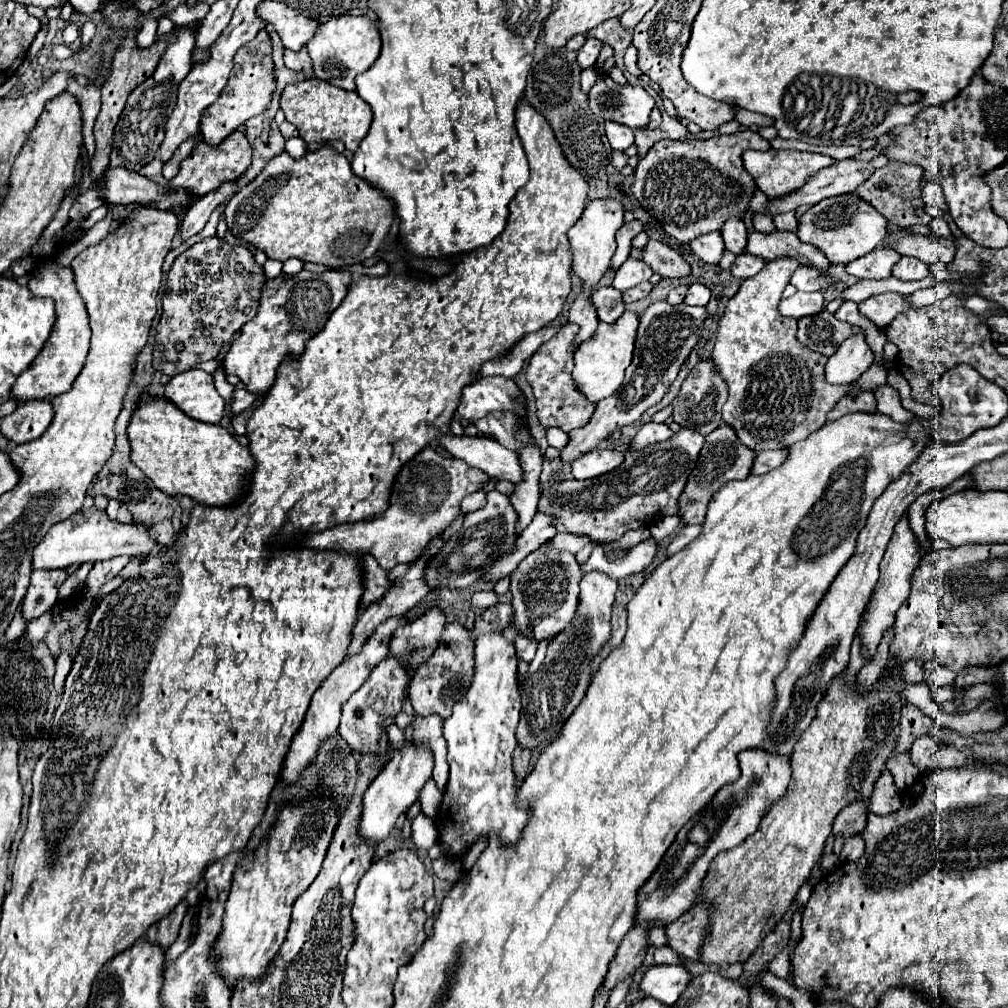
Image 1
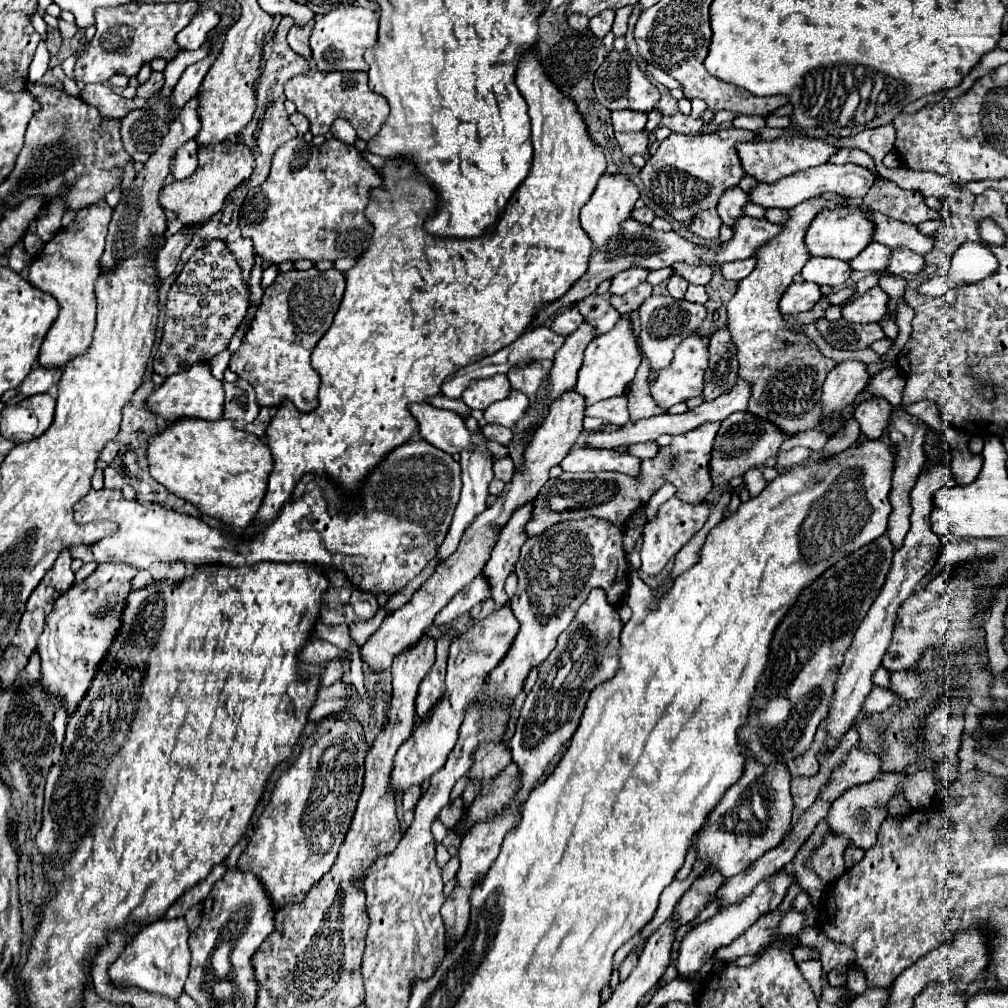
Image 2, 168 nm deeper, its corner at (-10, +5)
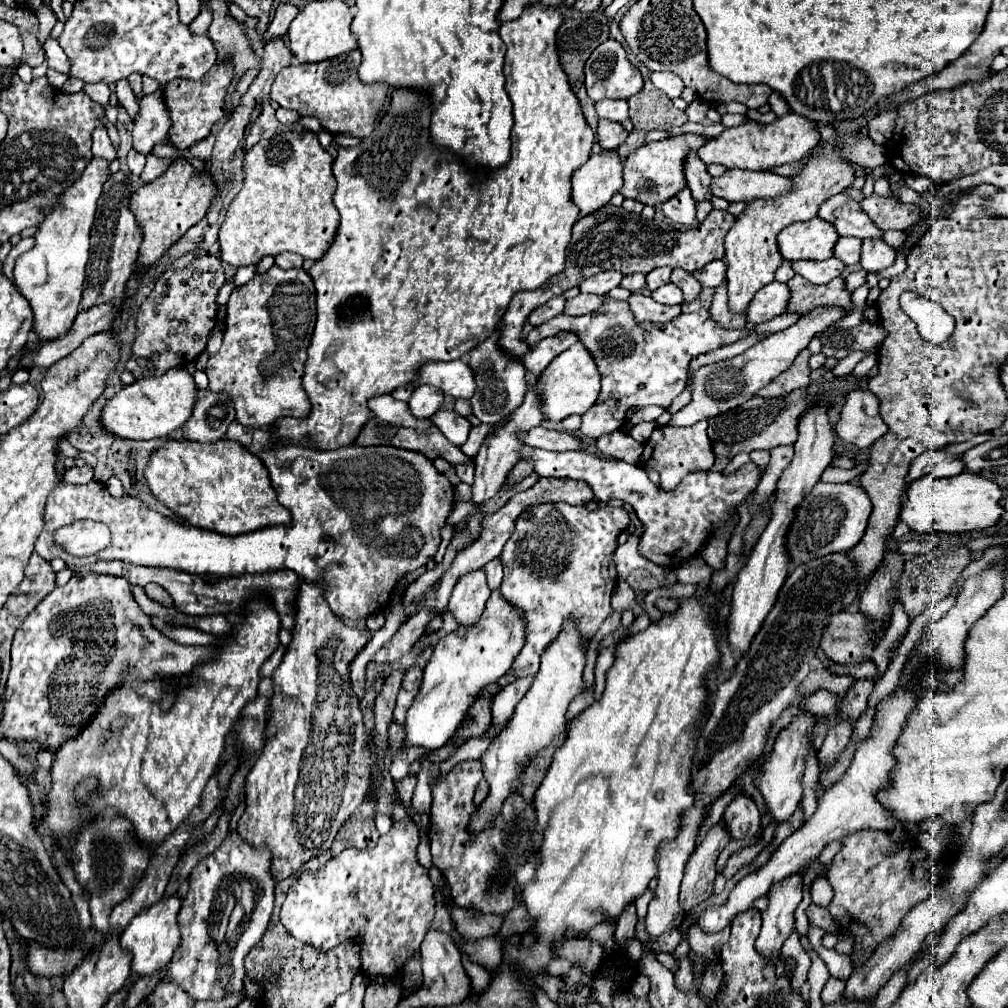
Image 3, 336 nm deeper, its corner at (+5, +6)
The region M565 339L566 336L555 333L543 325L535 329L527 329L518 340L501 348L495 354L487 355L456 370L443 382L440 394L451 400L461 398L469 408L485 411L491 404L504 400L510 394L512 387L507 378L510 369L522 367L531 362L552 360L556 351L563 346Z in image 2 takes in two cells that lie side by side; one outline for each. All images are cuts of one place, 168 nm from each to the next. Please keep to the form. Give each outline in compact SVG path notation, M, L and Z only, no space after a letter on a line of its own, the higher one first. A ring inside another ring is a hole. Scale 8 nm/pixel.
M541 325L535 329L527 329L525 333L521 334L521 337L518 340L515 340L512 344L501 348L493 355L487 355L476 362L472 362L468 366L456 370L451 376L441 385L440 394L445 398L450 398L455 400L456 398L461 398L463 390L469 386L469 383L473 380L478 380L482 378L489 378L490 376L495 376L495 374L506 374L510 369L514 367L522 367L531 362L542 361L545 359L552 360L555 357L555 353L563 343L565 342L566 336L558 334Z
M495 374L489 378L471 381L463 390L461 400L471 409L485 411L494 402L507 398L511 389L506 374Z

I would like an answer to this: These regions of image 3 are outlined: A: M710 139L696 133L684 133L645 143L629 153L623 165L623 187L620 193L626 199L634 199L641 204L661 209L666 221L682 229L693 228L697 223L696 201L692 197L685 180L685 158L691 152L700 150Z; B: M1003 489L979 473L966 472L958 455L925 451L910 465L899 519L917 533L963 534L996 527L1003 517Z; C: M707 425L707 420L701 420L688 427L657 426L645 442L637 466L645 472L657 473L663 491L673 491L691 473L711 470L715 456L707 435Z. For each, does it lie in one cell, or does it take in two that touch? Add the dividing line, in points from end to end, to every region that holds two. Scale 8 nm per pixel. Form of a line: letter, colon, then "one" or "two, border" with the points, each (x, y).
A: two, border (686, 187), (674, 196), (671, 196), (660, 208)
B: two, border (964, 471), (947, 477), (925, 474), (905, 488)
C: one

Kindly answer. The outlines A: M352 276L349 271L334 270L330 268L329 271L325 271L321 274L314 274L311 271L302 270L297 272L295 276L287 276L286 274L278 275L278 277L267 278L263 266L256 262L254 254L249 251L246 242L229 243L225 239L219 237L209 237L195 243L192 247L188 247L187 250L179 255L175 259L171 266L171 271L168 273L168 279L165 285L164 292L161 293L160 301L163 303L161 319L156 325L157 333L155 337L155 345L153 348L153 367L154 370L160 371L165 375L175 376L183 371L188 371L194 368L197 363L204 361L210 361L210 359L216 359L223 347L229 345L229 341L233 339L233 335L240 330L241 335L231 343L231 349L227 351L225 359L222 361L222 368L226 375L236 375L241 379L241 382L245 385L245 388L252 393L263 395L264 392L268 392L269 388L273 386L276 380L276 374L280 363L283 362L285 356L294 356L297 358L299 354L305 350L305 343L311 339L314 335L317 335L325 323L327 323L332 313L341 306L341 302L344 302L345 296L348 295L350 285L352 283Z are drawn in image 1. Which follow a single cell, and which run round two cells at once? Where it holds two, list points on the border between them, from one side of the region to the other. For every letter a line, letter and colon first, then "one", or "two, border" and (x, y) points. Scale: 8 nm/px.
A: two, border (267, 278), (262, 286), (257, 313), (240, 329)

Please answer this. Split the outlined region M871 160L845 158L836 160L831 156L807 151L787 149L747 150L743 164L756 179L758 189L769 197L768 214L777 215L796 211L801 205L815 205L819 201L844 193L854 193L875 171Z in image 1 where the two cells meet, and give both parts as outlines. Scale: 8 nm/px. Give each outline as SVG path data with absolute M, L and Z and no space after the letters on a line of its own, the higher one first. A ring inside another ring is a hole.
M787 149L747 150L743 154L743 164L748 173L756 179L760 189L770 200L784 198L785 195L801 190L809 179L817 175L821 169L829 167L836 159L821 153L794 151Z
M845 158L835 160L809 179L806 186L784 198L768 201L768 214L796 211L801 205L815 205L819 201L844 193L854 193L875 171L871 160Z

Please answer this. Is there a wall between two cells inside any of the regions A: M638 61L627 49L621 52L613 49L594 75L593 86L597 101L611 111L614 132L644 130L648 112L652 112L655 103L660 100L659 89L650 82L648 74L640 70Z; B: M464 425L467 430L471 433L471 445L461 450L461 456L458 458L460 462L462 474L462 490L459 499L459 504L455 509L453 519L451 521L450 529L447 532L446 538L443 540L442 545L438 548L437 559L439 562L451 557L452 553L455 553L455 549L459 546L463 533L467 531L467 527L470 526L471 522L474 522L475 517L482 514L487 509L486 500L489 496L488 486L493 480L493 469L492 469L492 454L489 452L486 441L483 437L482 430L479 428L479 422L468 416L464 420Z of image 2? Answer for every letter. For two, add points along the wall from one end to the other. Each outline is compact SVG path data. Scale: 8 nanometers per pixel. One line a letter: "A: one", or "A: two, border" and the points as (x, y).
A: two, border (611, 111), (627, 108), (647, 113)
B: one

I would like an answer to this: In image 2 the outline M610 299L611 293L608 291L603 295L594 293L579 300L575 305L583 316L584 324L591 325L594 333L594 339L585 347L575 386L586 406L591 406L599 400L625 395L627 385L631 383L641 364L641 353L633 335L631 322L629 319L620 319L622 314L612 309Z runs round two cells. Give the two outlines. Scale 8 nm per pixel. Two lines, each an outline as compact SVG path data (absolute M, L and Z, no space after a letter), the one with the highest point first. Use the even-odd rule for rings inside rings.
M608 291L603 295L594 293L579 300L575 305L583 316L584 324L592 326L594 338L612 330L622 315L617 310L612 309L610 299L611 293Z
M619 319L612 330L594 338L585 347L575 390L580 397L583 397L586 406L591 406L599 400L625 395L627 385L631 383L637 373L639 364L641 364L641 353L629 321L629 319Z

